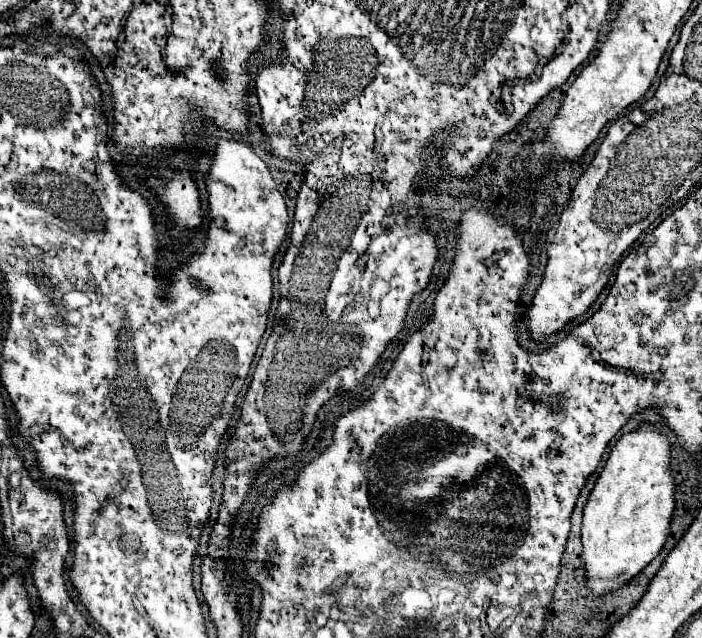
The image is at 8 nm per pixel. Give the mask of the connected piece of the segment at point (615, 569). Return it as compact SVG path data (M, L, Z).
M650 425L622 435L600 473L582 521L582 561L592 595L608 595L634 579L662 549L674 513L670 443Z

